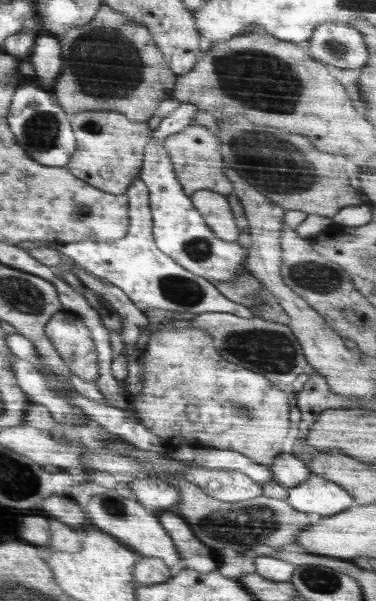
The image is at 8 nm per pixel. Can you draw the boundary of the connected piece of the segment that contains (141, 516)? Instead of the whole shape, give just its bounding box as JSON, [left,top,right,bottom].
[86,489,181,568]

